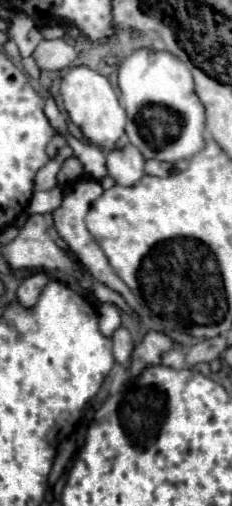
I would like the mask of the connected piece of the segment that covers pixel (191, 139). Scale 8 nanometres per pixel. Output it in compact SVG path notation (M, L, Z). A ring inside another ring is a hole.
M137 48L133 50L119 66L119 90L121 90L121 102L123 108L127 112L127 136L131 140L133 146L137 146L141 150L141 154L149 160L149 158L157 158L169 164L175 164L177 160L187 160L193 154L197 154L201 148L207 146L207 140L213 140L211 134L207 132L207 116L205 108L201 104L201 100L195 94L195 84L193 84L193 76L189 72L189 68L185 64L181 64L181 60L177 60L177 56L173 56L167 50L155 52L149 48ZM145 104L165 104L171 110L179 112L183 116L183 128L181 134L171 142L165 144L163 148L151 148L143 136L139 136L139 126L133 126L137 120L139 110Z

